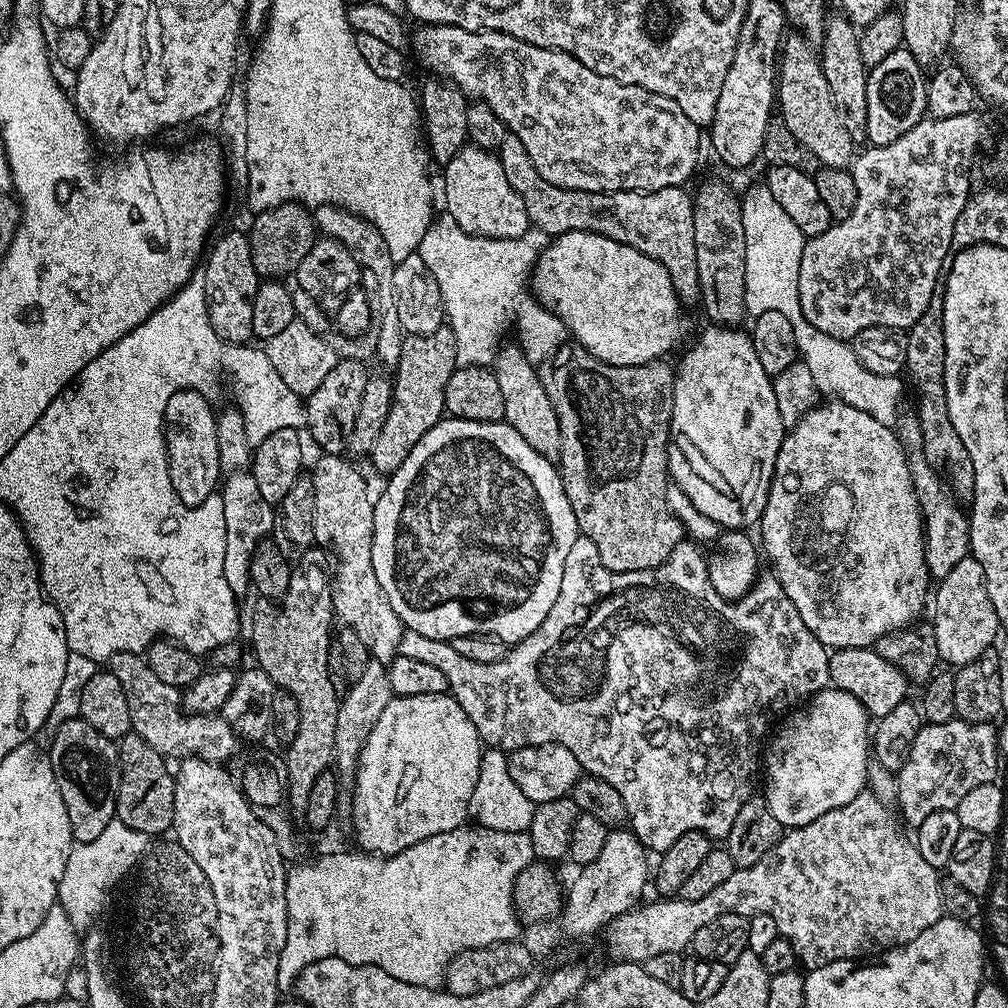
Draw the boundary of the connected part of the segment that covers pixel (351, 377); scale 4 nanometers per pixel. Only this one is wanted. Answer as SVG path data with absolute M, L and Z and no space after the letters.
M337 359L334 370L326 374L326 379L318 390L306 397L306 432L324 454L340 454L348 447L350 430L354 430L354 418L358 418L358 405L362 402L362 390L366 390L370 372L365 361Z

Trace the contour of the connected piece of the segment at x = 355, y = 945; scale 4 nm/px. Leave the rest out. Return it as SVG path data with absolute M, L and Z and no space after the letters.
M465 826L446 830L446 834L434 834L434 838L426 838L406 850L393 856L378 856L363 850L356 852L330 852L320 856L309 864L300 864L297 868L289 867L286 878L286 904L288 910L288 930L286 946L282 946L282 954L278 958L278 986L281 990L291 989L302 970L308 964L313 964L324 958L342 958L342 962L351 964L369 964L386 970L386 974L394 974L398 982L406 982L410 986L443 989L446 984L448 964L458 954L475 948L485 948L491 944L501 944L507 940L515 940L521 934L522 921L512 905L512 891L516 885L516 876L522 874L528 865L533 863L532 843L527 832L503 832L490 830L479 826Z

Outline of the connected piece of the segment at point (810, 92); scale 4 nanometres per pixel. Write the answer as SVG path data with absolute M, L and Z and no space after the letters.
M792 30L785 35L780 45L778 57L778 116L784 120L790 133L798 138L811 159L817 165L825 168L848 168L854 159L854 143L850 134L846 132L842 121L838 116L838 110L834 106L834 98L831 97L830 86L826 84L826 77L820 65L820 57L813 41L801 36L799 32Z

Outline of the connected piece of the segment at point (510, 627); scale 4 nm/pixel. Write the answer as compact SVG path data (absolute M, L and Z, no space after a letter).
M445 418L436 423L420 439L418 446L414 446L414 450L410 450L406 462L402 462L402 466L398 466L398 470L391 473L387 480L388 485L385 486L384 493L380 497L377 495L374 500L374 542L372 543L374 574L378 574L378 586L382 586L382 590L386 590L386 598L390 598L390 606L394 606L398 618L403 622L407 631L426 634L426 638L449 642L459 636L497 636L502 638L504 644L511 646L517 644L519 640L525 640L530 634L534 634L534 630L538 630L538 626L542 626L546 614L550 614L550 606L554 606L554 602L558 602L558 590L562 590L562 570L566 570L566 554L570 554L570 546L574 546L578 535L574 510L566 498L564 480L560 476L559 467L553 461L546 459L542 454L538 454L538 450L534 450L534 446L530 446L530 442L526 442L526 438L522 438L522 434L518 434L518 430L514 430L509 424Z

